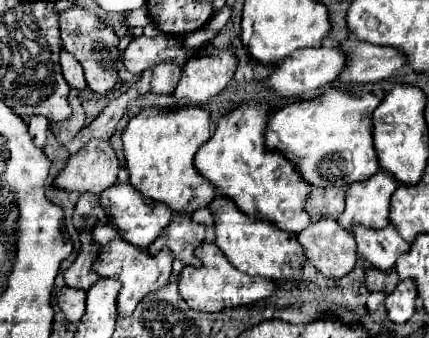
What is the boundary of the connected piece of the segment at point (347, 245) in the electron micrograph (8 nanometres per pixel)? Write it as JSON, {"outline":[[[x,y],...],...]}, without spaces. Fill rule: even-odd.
{"outline":[[[320,219],[298,233],[308,261],[324,275],[340,279],[354,271],[358,253],[354,235],[334,219]]]}

